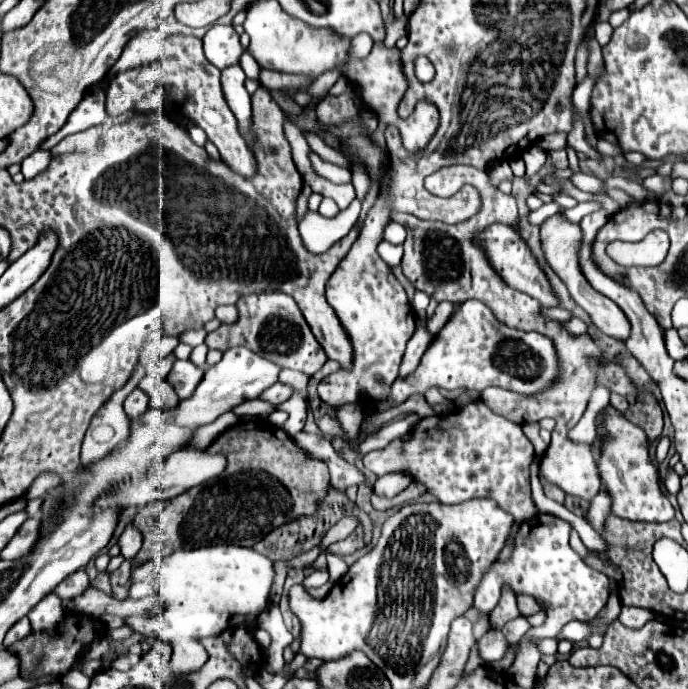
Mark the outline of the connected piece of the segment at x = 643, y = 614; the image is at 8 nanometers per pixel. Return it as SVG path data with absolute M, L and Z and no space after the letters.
M621 605L621 613L619 613L619 621L629 629L639 629L653 617L655 613L647 609L637 609L637 607L627 607L627 605Z

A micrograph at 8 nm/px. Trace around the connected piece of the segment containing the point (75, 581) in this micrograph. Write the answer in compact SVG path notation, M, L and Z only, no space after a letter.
M85 569L77 571L77 573L71 573L69 577L65 577L65 581L61 581L61 585L57 585L55 593L63 599L71 599L71 597L77 597L81 595L85 589L89 587L89 577L85 573Z

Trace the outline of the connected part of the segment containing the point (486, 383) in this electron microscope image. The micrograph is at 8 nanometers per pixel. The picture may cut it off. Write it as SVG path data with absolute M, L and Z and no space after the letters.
M465 301L459 305L459 309L455 311L455 315L447 321L447 325L433 337L429 349L423 353L419 367L407 375L405 379L397 379L391 385L391 393L389 393L389 403L391 405L399 405L403 403L407 397L415 395L415 393L425 393L431 387L441 387L441 389L467 389L467 391L477 391L481 393L487 387L503 387L515 393L541 393L545 391L549 385L553 385L557 377L557 355L555 355L555 347L551 343L549 337L535 333L535 331L521 331L521 329L513 329L501 321L497 321L497 317L493 317L493 311L483 303L483 301Z

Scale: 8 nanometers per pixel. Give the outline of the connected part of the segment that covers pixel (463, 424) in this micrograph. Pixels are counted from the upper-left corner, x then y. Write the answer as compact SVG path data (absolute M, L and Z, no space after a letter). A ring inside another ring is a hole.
M475 401L475 403L467 403L453 415L433 415L421 419L413 429L411 441L401 443L399 439L395 439L385 449L367 453L363 457L363 465L379 477L393 471L405 471L415 481L425 483L427 491L433 493L445 505L463 503L475 497L491 497L505 511L509 511L517 523L523 523L533 515L537 515L537 507L531 499L531 487L529 487L531 459L533 459L533 445L523 435L521 425L511 423L509 419L493 413L493 409L489 409L483 401Z

